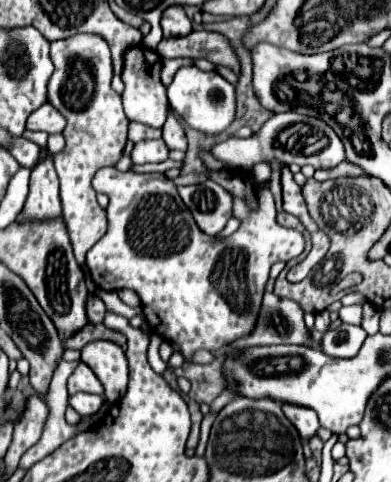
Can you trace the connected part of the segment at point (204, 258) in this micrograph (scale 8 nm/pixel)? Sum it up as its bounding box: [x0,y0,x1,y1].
[86,168,304,358]

